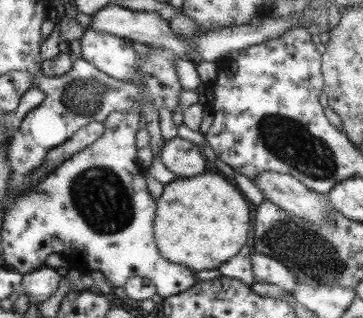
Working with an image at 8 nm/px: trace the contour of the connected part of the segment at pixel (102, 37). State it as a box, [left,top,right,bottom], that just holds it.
[80,28,138,83]

